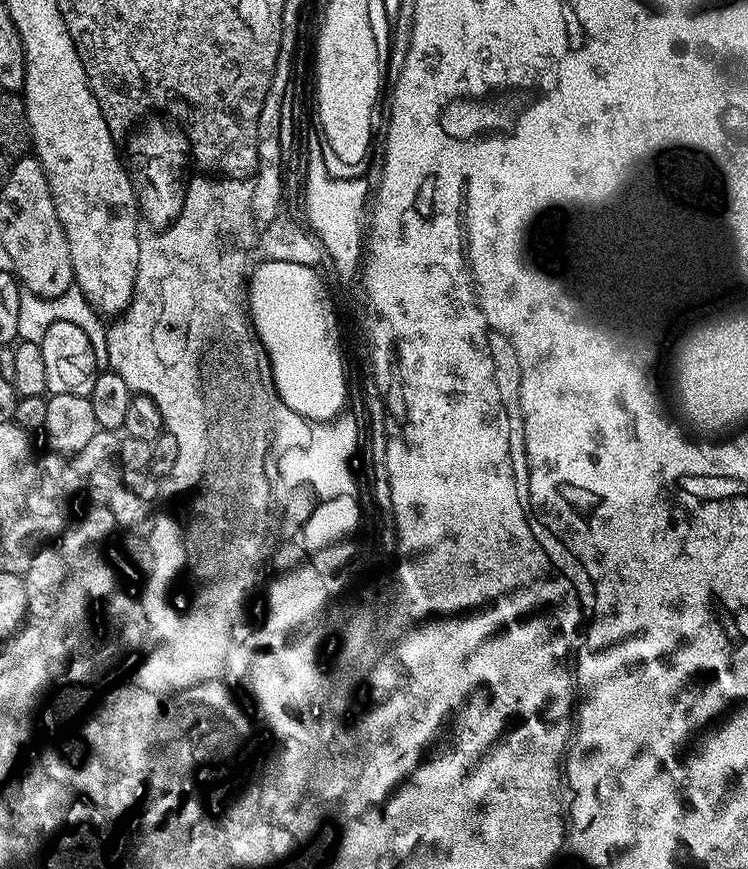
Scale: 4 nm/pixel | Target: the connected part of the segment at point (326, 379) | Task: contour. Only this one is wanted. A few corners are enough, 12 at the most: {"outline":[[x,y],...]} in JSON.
{"outline":[[268,258],[250,324],[274,390],[308,418],[339,366],[316,277]]}

